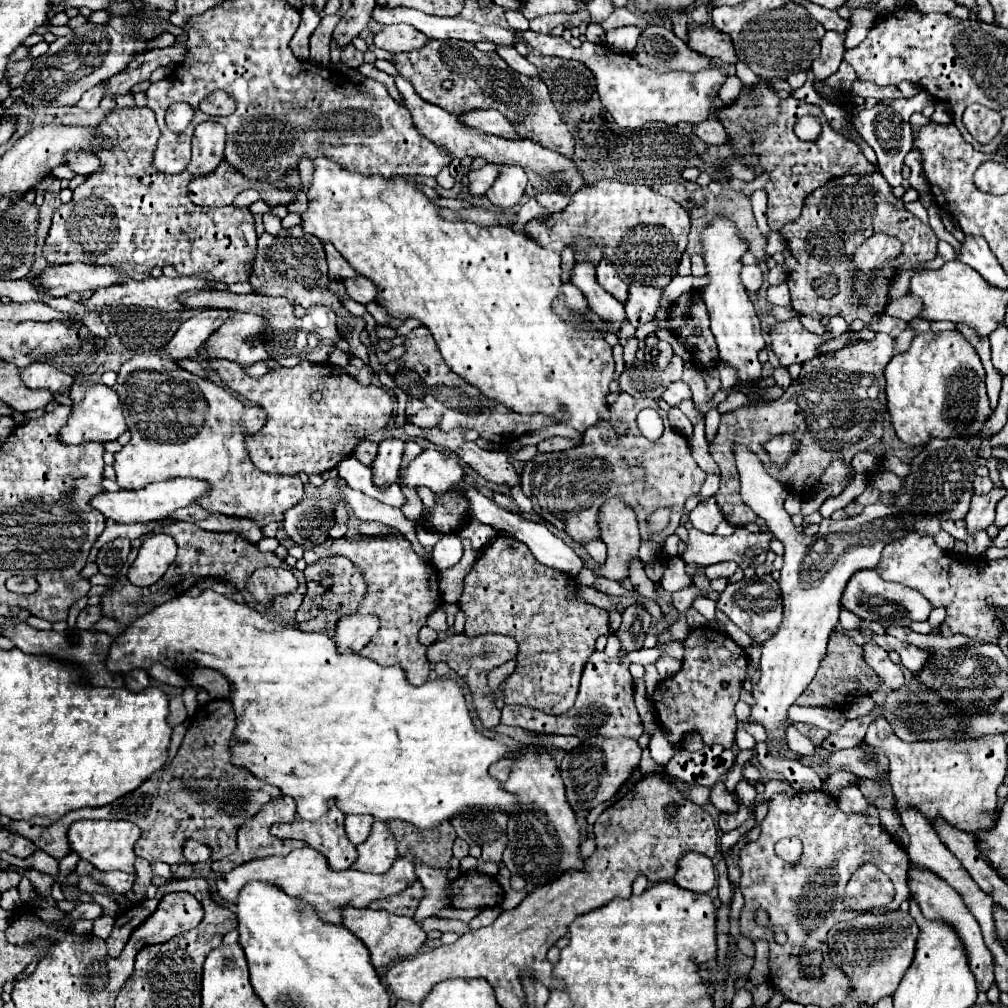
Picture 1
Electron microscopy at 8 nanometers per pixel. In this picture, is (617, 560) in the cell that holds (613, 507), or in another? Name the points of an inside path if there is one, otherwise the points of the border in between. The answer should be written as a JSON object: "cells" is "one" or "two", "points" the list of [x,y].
{"cells":"one","points":[[620,535]]}

